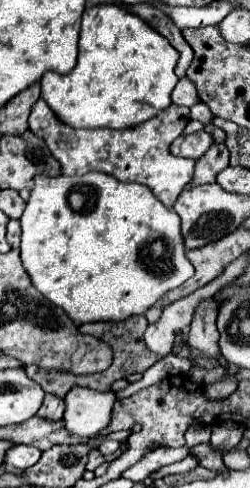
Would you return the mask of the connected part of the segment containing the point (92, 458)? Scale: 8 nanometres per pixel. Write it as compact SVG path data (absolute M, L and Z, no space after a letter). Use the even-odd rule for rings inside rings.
M93 448L91 452L89 452L89 462L87 462L87 470L95 470L101 462L105 462L105 460L115 460L115 458L119 458L119 454L121 452L117 452L115 456L111 456L111 458L103 458L101 454L99 454L99 450L97 448Z

